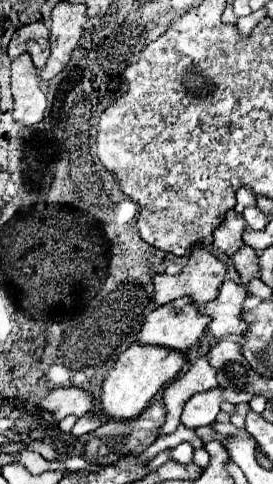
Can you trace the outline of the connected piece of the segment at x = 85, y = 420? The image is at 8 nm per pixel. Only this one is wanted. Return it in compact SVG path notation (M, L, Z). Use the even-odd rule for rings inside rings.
M88 414L88 416L82 416L76 424L74 424L74 428L72 428L72 438L80 438L82 434L88 434L88 432L92 432L92 430L96 430L98 426L102 424L102 416L98 416L98 414Z

